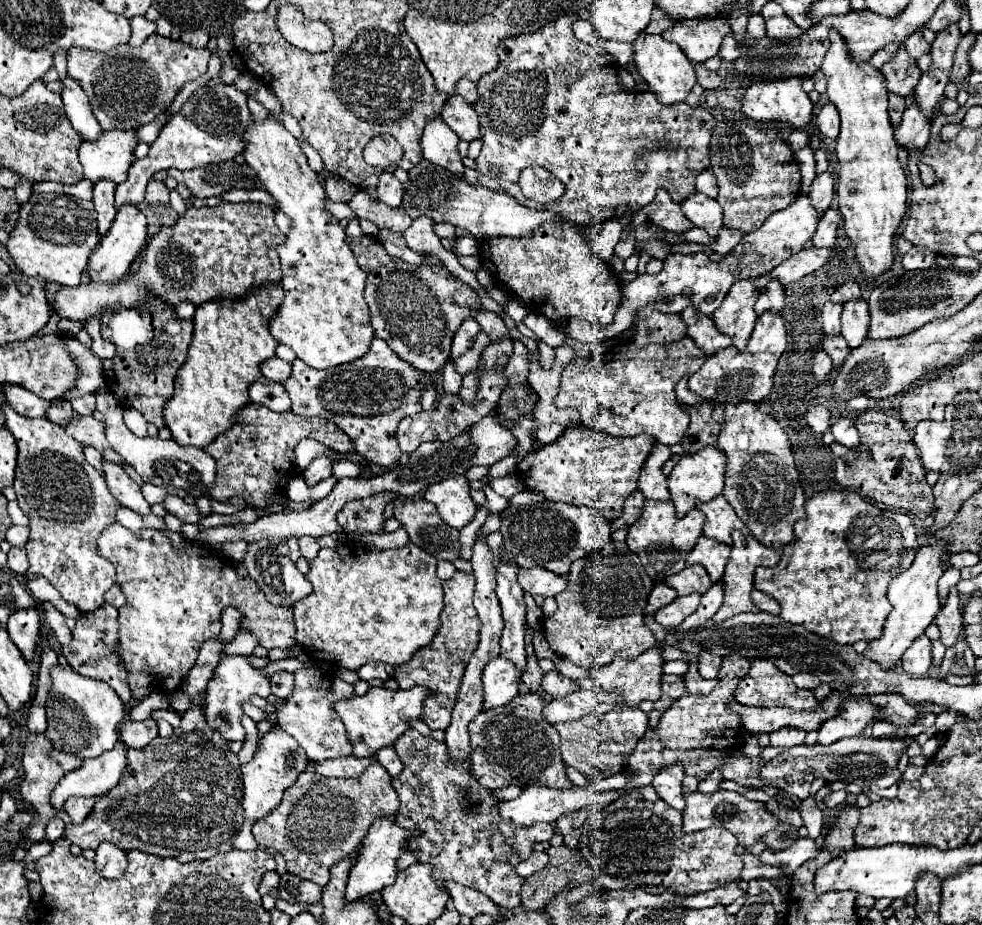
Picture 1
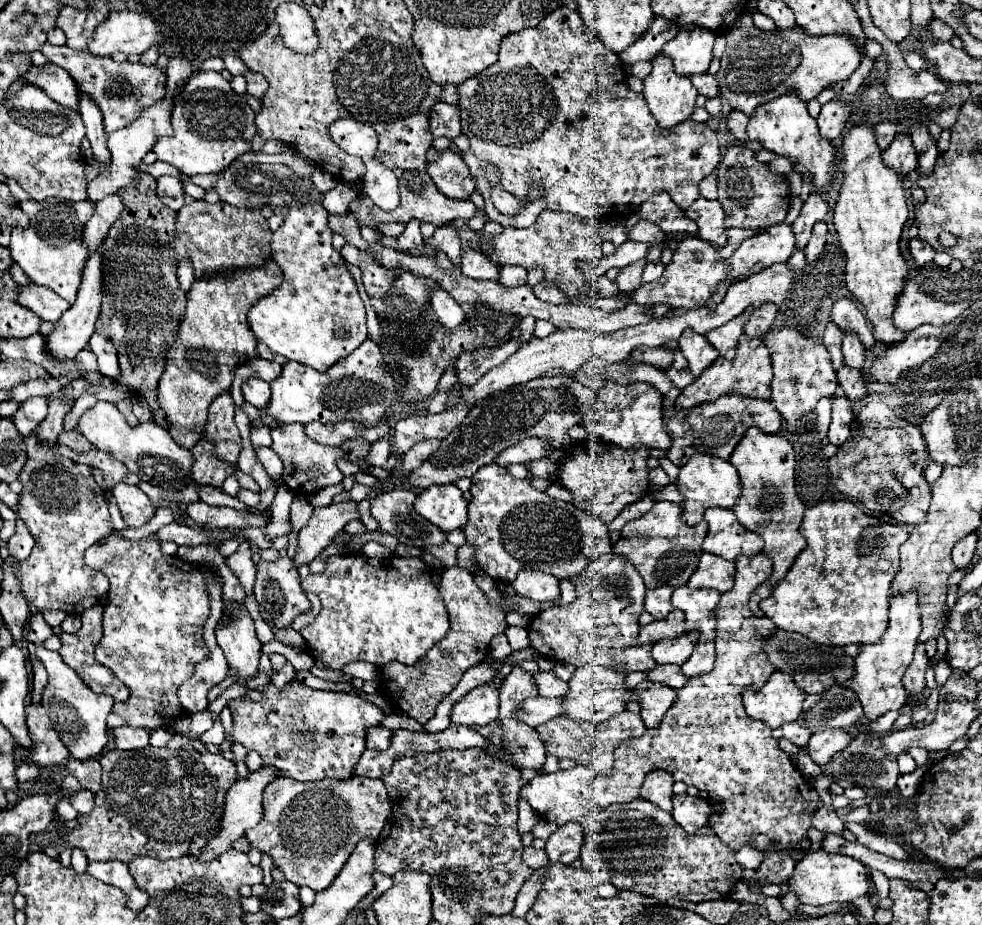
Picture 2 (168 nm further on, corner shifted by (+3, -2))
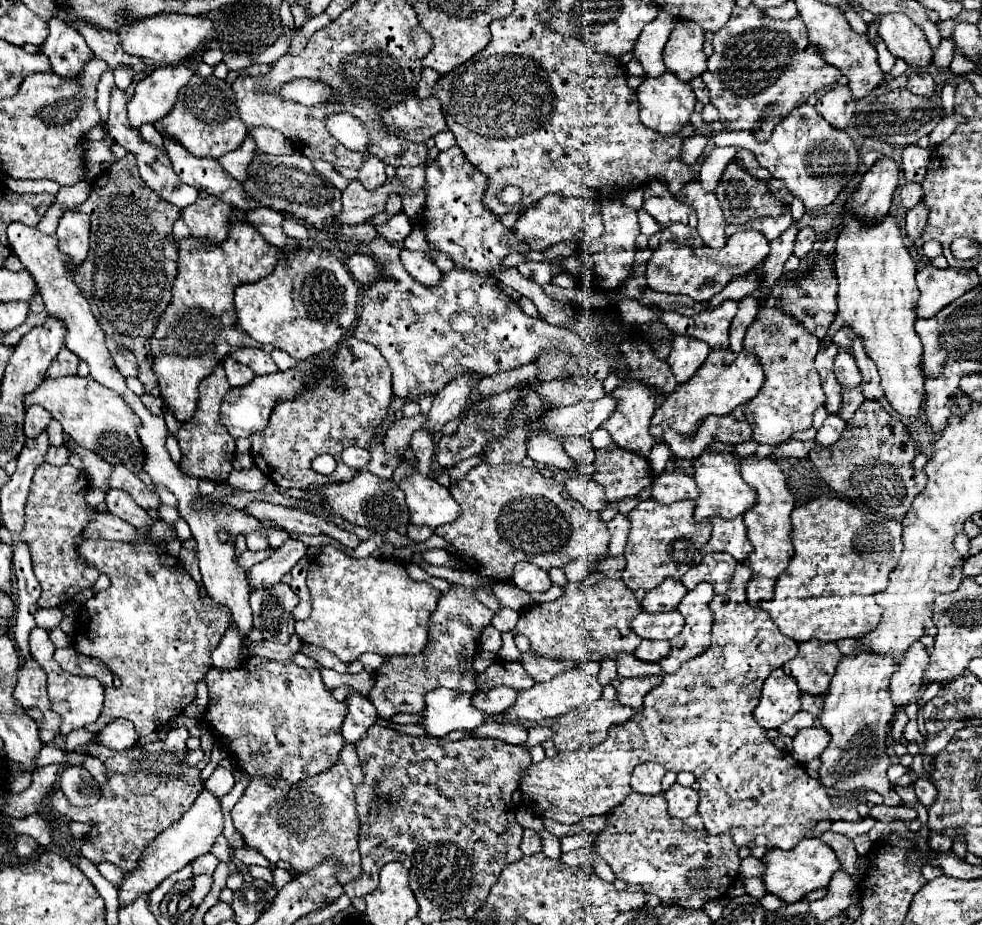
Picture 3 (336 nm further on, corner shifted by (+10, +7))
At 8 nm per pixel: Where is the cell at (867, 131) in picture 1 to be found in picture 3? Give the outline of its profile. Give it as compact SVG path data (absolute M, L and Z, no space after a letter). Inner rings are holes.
M845 213L845 225L835 251L839 311L829 331L851 327L855 335L863 339L865 353L879 371L887 401L901 417L919 417L919 409L925 401L925 375L921 369L923 347L913 329L917 321L915 305L919 301L915 273L917 263L903 245L895 217L887 215L877 225L863 225Z

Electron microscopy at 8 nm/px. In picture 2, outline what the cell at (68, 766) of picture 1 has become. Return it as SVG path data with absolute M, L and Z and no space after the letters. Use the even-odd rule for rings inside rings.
M70 758L66 764L66 770L80 782L82 788L98 792L100 790L100 762L96 758L90 758L88 762L80 762L76 758Z

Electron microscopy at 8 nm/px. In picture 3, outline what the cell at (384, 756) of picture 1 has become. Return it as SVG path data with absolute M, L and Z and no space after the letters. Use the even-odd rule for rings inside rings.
M353 689L347 693L345 703L349 707L349 713L343 719L341 735L343 735L345 743L355 743L361 737L365 737L367 729L375 723L377 711L373 709L373 703L367 697L363 697L361 693L357 693Z

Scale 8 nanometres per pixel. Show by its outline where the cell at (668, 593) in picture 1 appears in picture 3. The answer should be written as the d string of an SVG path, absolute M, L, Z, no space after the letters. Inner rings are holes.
M663 581L655 589L647 591L641 605L643 605L643 609L647 613L673 611L673 609L677 609L677 605L685 597L685 593L687 593L687 589L685 589L685 585L681 581Z

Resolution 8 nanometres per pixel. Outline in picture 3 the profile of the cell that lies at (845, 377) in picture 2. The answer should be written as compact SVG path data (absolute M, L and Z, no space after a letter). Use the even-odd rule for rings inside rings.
M857 387L857 389L851 389L849 393L843 393L843 409L841 409L839 417L845 419L845 421L853 419L855 411L861 407L863 401L865 401L865 399L863 399L863 393L861 393L859 387Z

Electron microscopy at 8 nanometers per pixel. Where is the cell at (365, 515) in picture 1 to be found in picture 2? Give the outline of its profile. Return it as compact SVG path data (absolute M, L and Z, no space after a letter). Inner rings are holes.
M354 500L314 508L312 518L298 534L298 554L294 556L294 566L310 564L332 542L332 538L352 520L360 520Z

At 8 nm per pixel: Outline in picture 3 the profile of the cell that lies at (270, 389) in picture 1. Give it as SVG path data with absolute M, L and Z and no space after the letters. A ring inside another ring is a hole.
M225 357L223 367L225 367L225 373L227 373L231 387L243 387L243 385L251 383L253 377L255 377L255 373L247 365L237 363L233 357Z

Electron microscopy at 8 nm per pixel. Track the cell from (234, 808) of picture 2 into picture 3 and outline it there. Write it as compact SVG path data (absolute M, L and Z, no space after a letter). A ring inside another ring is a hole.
M205 789L203 793L199 793L195 803L185 811L181 821L175 821L167 831L157 835L147 845L147 849L139 857L137 867L125 875L125 879L119 885L119 907L125 907L131 901L135 901L137 897L141 897L145 893L151 893L163 879L167 879L169 875L181 871L193 859L209 853L211 845L215 843L215 839L217 839L217 835L221 831L223 831L221 803L213 797L211 791Z

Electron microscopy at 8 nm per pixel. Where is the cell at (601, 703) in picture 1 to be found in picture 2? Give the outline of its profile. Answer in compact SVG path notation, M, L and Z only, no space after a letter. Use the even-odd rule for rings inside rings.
M528 698L528 702L524 702L520 706L520 710L516 712L516 718L522 718L522 722L526 722L532 728L538 728L546 722L550 722L552 718L560 716L564 712L564 700L562 698Z

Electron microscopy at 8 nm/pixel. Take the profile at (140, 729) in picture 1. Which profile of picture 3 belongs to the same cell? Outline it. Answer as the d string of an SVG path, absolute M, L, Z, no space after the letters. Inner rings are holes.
M113 721L109 723L105 729L101 729L97 735L95 735L95 741L99 745L107 745L109 749L115 749L115 751L123 751L123 749L129 749L137 743L137 733L133 729L133 725L129 725L129 721Z

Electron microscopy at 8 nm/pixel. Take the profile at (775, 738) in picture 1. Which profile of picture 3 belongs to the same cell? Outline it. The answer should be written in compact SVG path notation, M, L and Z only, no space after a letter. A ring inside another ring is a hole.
M799 711L797 715L793 715L793 717L791 717L791 721L789 721L789 723L781 725L779 733L781 733L781 735L795 737L795 733L797 733L799 729L813 727L813 725L815 725L815 719L813 719L813 715L811 715L811 713L807 713L807 711Z

